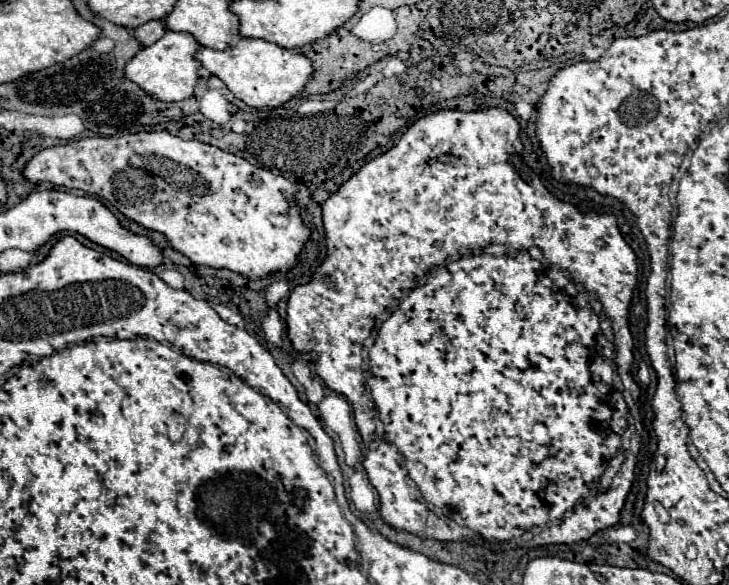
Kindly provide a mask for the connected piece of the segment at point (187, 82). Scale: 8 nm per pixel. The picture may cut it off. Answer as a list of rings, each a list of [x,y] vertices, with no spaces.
[[[167,30],[163,38],[159,38],[155,44],[141,48],[127,64],[125,64],[125,76],[127,80],[135,82],[143,92],[149,96],[155,96],[155,100],[163,102],[181,102],[193,96],[201,64],[195,60],[195,52],[201,46],[197,40],[187,32],[171,32]]]

